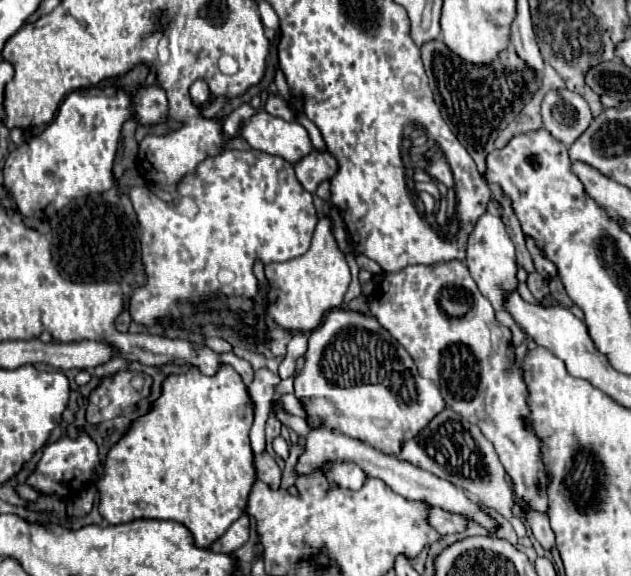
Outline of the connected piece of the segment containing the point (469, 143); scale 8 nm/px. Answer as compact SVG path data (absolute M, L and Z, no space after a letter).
M431 40L421 46L421 58L443 120L471 154L477 170L483 174L485 156L495 148L499 130L505 128L523 110L529 98L535 96L541 76L535 74L535 70L531 70L511 46L501 50L489 64L469 64L447 50L441 40Z

